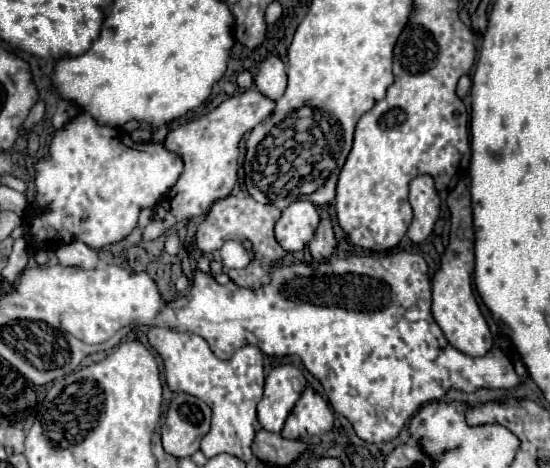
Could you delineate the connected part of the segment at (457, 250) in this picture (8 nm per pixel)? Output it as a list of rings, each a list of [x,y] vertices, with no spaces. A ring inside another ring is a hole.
[[[458,182],[456,188],[448,194],[448,208],[452,214],[452,232],[450,232],[450,244],[440,262],[440,270],[432,280],[432,314],[454,348],[458,348],[468,356],[484,356],[492,348],[492,336],[472,290],[474,228],[472,228],[472,200],[466,182]]]

